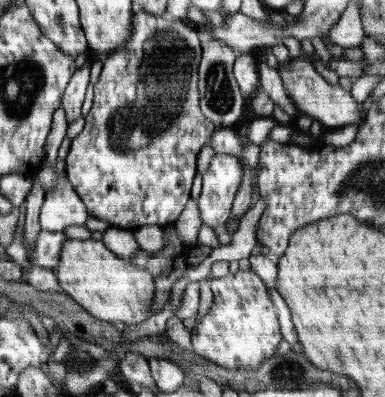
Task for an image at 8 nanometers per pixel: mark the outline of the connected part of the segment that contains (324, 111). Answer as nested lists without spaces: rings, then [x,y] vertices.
[[[294,60],[289,61],[287,65],[279,65],[277,71],[283,81],[284,90],[287,91],[299,114],[318,120],[328,130],[339,129],[361,121],[358,125],[360,129],[365,122],[365,118],[361,119],[363,105],[356,103],[350,90],[342,89],[339,84],[328,83],[319,71],[316,71],[316,64],[306,60]]]

